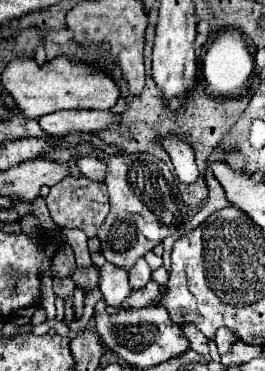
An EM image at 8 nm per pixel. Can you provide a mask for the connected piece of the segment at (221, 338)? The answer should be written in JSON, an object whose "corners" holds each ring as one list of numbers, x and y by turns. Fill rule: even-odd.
{"corners":[[218,328,212,340,214,340,216,346,218,346,218,354,226,354,226,352,230,350,230,346,232,346,238,338,236,338,228,328]]}

